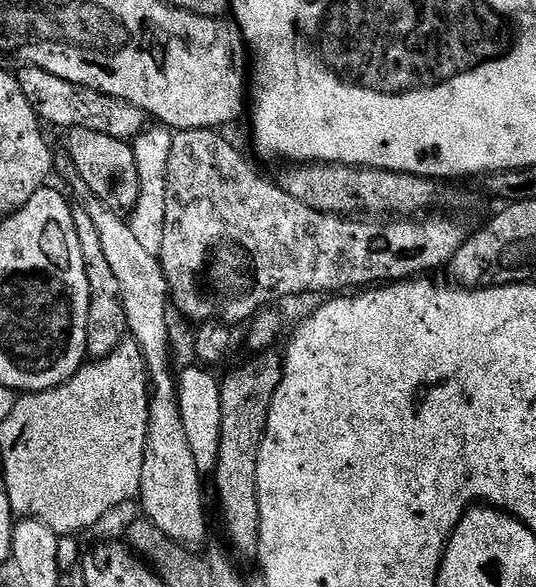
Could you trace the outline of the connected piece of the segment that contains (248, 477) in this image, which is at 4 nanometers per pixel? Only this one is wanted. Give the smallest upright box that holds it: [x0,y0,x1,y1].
[211,351,283,553]

